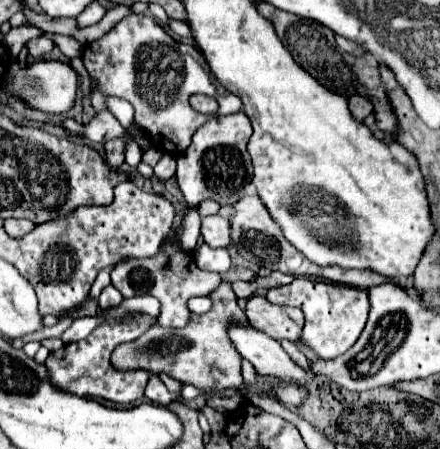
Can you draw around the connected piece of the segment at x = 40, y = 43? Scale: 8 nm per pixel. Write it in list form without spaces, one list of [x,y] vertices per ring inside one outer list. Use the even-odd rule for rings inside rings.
[[[41,36],[41,38],[35,38],[35,40],[29,40],[27,42],[27,46],[29,46],[29,54],[31,56],[43,56],[43,54],[49,54],[51,50],[53,50],[53,42],[47,38],[47,36]]]

